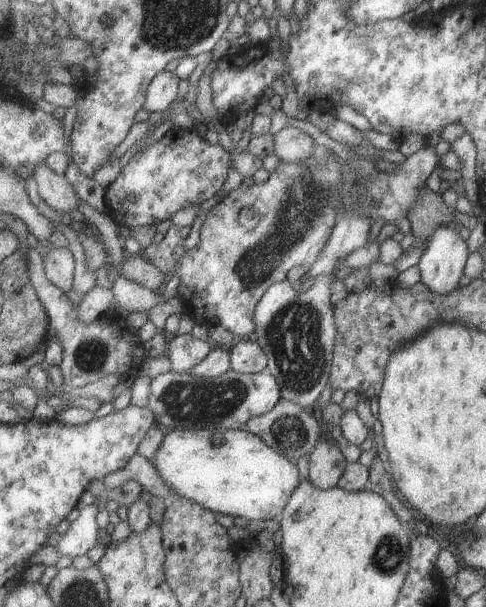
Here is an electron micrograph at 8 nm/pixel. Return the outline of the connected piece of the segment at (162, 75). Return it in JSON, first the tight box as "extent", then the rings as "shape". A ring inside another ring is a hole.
{"extent":[144,70,180,113],"shape":[[[164,70],[158,73],[147,91],[144,109],[148,113],[167,110],[178,97],[178,85],[180,85],[180,77],[173,71]]]}

